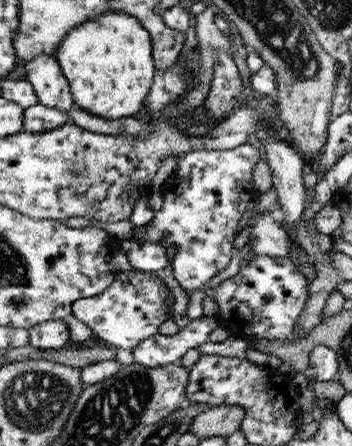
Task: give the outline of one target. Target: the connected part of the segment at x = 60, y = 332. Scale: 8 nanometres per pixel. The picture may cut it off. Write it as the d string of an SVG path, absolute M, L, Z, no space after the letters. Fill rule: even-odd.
M59 319L39 323L29 330L29 345L41 350L61 349L71 338L69 325Z

